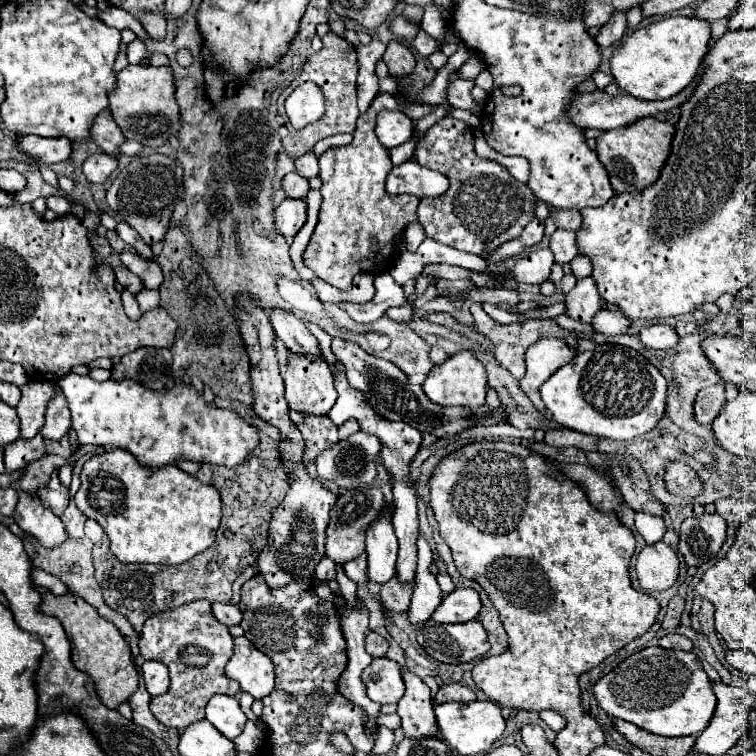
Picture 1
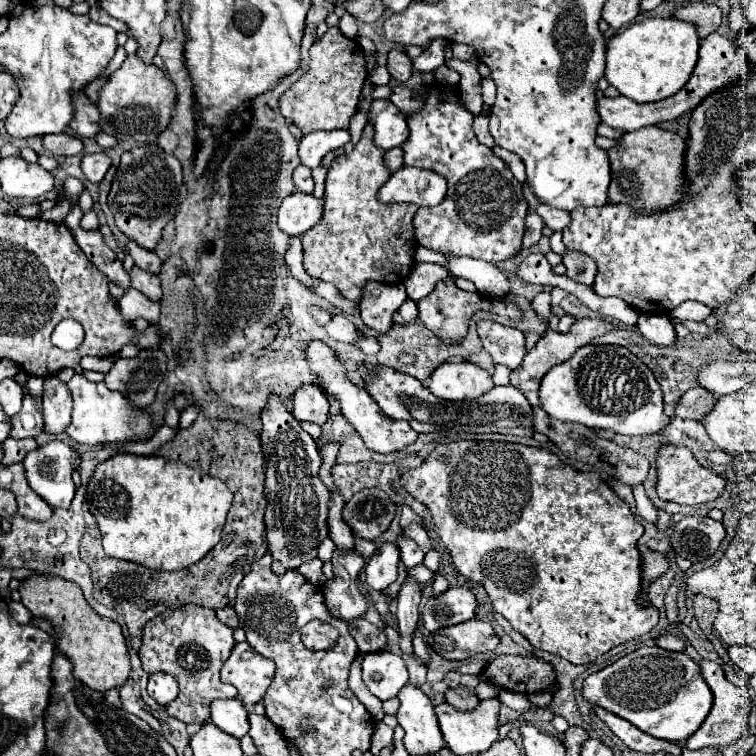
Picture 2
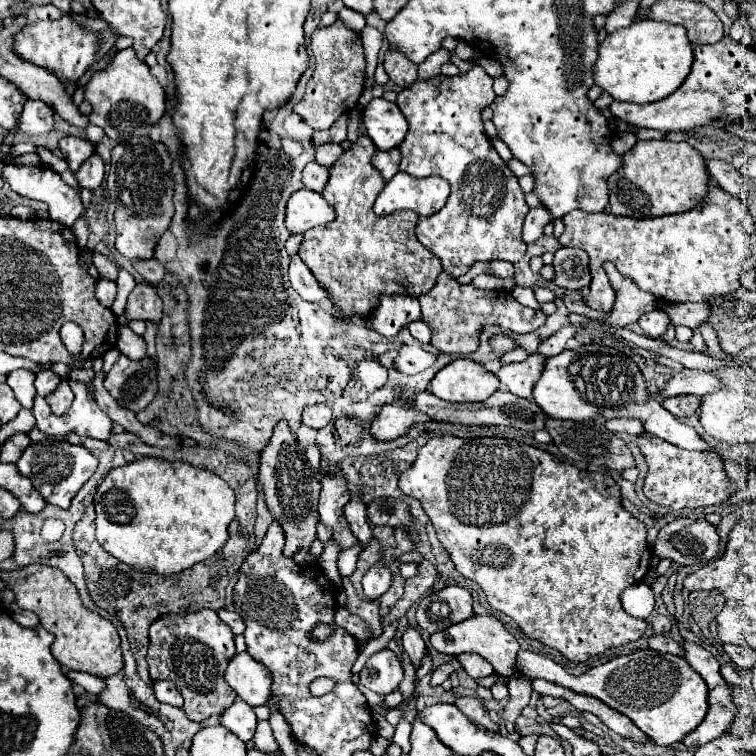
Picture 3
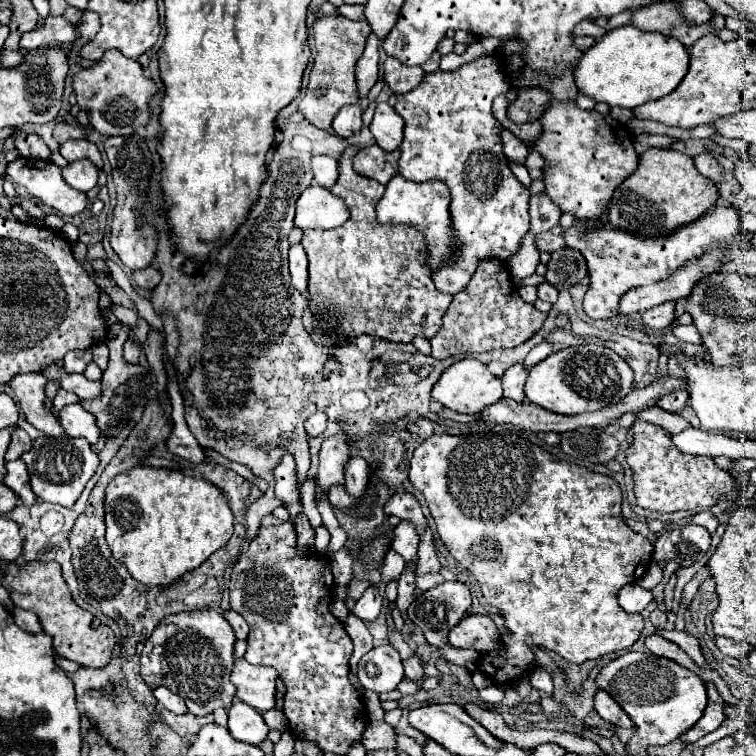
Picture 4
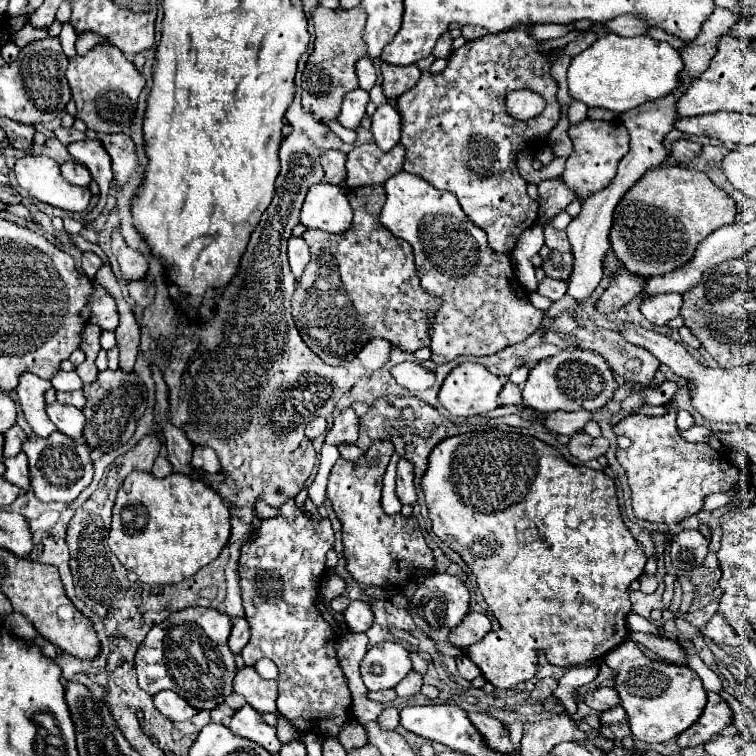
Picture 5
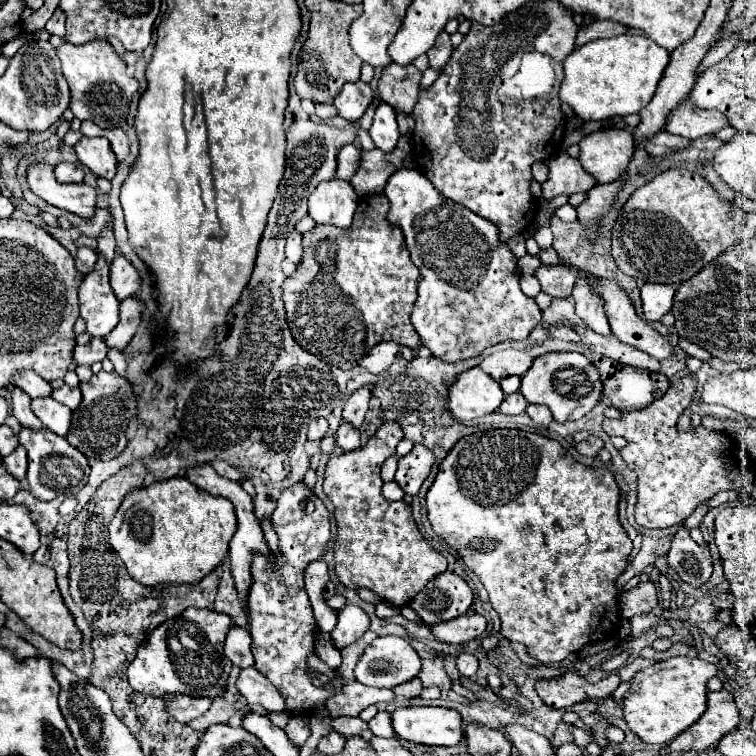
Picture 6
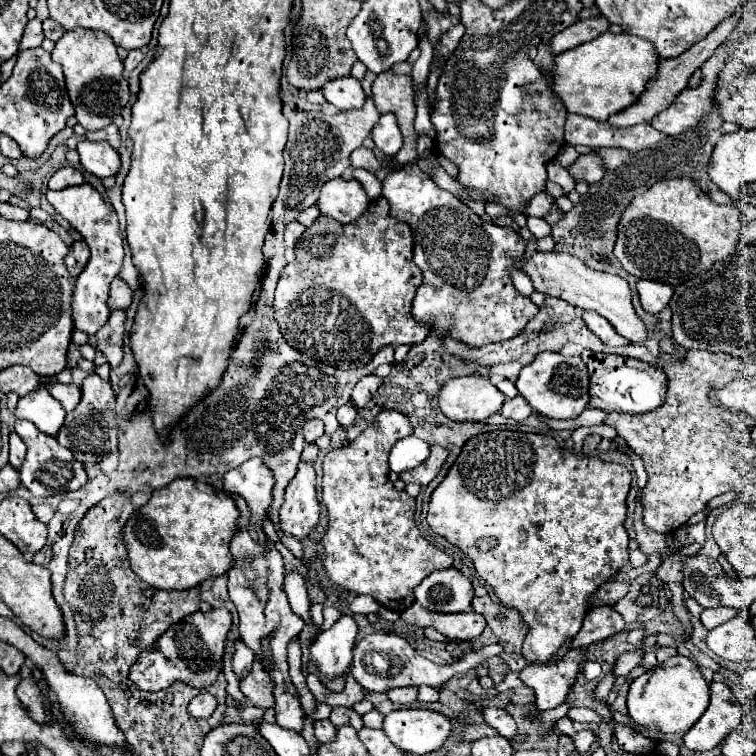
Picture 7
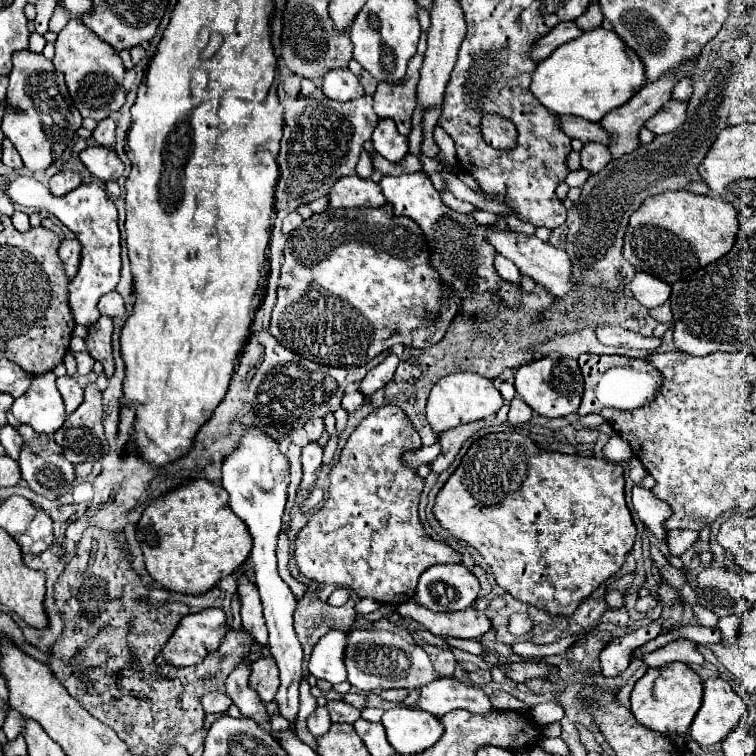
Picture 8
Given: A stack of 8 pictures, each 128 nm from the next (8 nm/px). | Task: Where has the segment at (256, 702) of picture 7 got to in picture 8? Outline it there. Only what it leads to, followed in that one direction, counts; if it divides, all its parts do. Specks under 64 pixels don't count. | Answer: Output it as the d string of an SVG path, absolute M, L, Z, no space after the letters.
M264 656L252 662L250 688L260 696L264 704L272 702L278 692L278 668L272 656Z

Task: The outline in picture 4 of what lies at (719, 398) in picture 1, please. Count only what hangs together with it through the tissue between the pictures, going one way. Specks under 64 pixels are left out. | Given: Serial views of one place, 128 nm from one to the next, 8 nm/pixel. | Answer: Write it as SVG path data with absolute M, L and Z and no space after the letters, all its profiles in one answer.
M672 392L672 396L664 396L660 398L660 408L668 410L668 412L682 412L686 406L688 406L688 400L690 400L690 394L688 392Z

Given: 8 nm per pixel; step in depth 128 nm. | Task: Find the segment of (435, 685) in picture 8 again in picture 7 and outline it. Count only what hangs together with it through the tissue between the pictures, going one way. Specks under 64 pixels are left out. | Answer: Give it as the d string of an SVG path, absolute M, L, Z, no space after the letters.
M486 708L486 710L482 710L482 716L488 722L488 726L492 726L498 734L512 736L512 730L510 730L512 728L512 716L506 710Z

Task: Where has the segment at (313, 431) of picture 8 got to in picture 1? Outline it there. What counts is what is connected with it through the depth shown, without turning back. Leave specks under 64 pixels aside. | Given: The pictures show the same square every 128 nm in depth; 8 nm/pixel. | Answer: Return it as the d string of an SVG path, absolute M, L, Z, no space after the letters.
M290 352L288 362L284 366L284 386L286 386L286 402L292 410L304 412L304 414L314 414L314 416L324 416L330 412L332 404L336 402L336 388L332 380L332 370L326 364L324 358L320 356L302 356L296 352Z

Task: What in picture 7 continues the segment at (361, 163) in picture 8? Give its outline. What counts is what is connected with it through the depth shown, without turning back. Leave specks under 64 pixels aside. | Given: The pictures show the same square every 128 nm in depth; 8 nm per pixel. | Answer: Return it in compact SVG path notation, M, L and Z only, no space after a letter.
M356 168L354 178L362 184L362 188L366 190L370 200L374 200L374 198L378 198L382 194L382 182L376 178L376 174L372 174L372 172L364 170L364 168Z

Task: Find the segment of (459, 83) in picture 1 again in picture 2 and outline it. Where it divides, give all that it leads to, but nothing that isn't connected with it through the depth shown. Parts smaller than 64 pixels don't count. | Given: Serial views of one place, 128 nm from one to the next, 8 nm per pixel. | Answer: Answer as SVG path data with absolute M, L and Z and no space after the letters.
M480 112L480 114L474 116L474 134L476 134L476 138L478 138L484 146L488 146L488 148L496 146L496 144L494 144L494 138L492 138L490 132L488 132L488 116L486 116L484 112Z

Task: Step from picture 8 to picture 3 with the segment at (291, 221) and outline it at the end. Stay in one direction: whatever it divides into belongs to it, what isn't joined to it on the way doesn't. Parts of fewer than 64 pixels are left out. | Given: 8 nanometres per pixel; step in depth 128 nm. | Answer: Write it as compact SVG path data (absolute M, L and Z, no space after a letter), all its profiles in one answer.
M292 256L290 262L290 282L292 288L308 302L320 302L328 296L324 286L314 278L310 268L300 260L300 256Z

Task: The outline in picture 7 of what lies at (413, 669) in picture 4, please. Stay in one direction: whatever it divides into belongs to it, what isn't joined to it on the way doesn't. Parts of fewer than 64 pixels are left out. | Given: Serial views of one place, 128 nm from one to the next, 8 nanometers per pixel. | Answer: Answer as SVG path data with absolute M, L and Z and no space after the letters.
M408 686L408 688L394 688L388 692L388 698L392 702L398 702L398 704L410 704L410 702L416 702L418 698L418 688L416 686Z

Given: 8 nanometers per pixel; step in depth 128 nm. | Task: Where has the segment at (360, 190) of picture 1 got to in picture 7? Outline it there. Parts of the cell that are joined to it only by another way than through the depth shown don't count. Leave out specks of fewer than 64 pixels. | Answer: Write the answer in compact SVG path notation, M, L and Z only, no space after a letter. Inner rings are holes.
M376 198L370 202L366 212L348 226L326 216L318 216L316 222L304 230L294 248L296 260L284 268L284 274L276 286L274 314L286 342L296 348L304 342L304 350L308 350L304 356L312 356L312 360L320 360L320 364L332 364L332 368L340 368L350 376L354 376L358 368L364 368L382 346L392 342L408 346L422 342L428 336L428 326L418 324L410 314L416 288L422 284L422 272L412 260L412 232L402 232L404 228L406 226L400 224L400 220L390 218L386 198ZM320 316L326 318L320 320ZM306 332L312 332L312 336L304 338Z

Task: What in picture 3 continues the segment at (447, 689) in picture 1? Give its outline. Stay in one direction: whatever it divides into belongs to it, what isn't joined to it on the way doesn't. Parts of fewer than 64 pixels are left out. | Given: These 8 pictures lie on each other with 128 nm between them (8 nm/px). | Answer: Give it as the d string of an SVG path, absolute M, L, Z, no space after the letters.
M464 696L464 698L456 698L454 704L456 704L456 708L462 710L470 720L486 726L488 730L496 730L496 732L498 732L498 726L490 720L488 710L484 708L484 704L482 704L478 698L466 698L466 696Z

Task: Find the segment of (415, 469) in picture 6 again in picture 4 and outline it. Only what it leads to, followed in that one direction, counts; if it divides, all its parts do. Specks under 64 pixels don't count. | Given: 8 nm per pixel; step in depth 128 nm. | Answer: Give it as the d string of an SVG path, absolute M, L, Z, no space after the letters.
M398 492L398 494L390 496L388 502L384 504L384 512L388 516L398 516L400 520L414 522L418 536L428 528L426 516L422 514L422 508L420 508L418 500L412 494L408 494L408 492Z

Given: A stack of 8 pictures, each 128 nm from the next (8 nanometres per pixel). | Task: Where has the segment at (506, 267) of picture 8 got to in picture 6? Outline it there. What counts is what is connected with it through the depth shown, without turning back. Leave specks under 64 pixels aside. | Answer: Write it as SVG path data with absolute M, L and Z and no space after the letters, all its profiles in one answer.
M521 275L520 287L530 298L534 298L541 291L540 283L534 275Z

